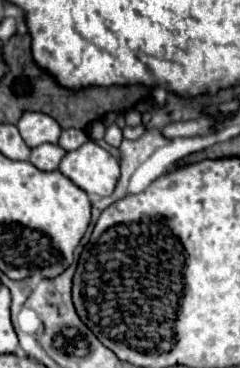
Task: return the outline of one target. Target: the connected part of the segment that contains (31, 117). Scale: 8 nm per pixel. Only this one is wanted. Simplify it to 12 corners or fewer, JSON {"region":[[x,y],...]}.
{"region":[[28,111],[18,131],[28,147],[58,143],[62,129],[50,115]]}

